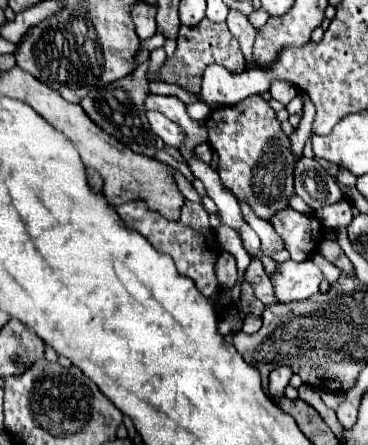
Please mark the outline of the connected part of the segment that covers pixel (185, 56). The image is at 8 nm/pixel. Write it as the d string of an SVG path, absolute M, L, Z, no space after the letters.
M204 18L200 24L196 24L196 28L194 26L180 26L178 48L176 48L174 56L164 62L164 66L160 70L160 76L168 84L176 84L176 86L180 86L180 88L184 88L184 90L188 90L192 94L198 94L202 72L212 62L226 66L230 72L246 70L246 60L244 60L244 56L240 52L240 44L230 34L226 22L216 24L216 22L210 22L208 18Z

